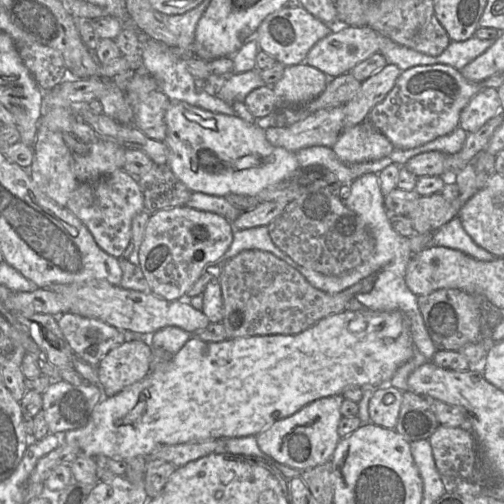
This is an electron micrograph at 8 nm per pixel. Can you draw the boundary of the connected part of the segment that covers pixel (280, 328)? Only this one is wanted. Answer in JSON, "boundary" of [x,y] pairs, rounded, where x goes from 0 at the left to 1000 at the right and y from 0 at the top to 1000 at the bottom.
{"boundary":[[[484,496],[442,526],[433,552],[442,591],[438,643],[452,673],[591,663],[637,633],[683,617],[694,591],[736,577],[744,556],[746,542],[675,581],[653,583],[619,567],[593,538],[540,502]]]}

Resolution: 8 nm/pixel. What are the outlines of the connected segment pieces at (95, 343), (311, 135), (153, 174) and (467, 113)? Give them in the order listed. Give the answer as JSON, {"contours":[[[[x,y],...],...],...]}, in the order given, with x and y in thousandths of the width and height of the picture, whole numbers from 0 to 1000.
{"contours":[[[[129,619],[113,637],[143,696],[188,728],[220,692],[248,677],[244,657],[190,631]]],[[[681,210],[649,214],[615,226],[573,250],[528,256],[528,276],[548,292],[577,302],[617,290],[659,294],[683,258]]],[[[304,325],[284,347],[262,347],[286,387],[286,419],[304,425],[315,417],[369,409],[381,379],[329,327]]],[[[960,175],[942,187],[917,216],[911,252],[927,264],[944,262],[994,218],[986,177]]]]}

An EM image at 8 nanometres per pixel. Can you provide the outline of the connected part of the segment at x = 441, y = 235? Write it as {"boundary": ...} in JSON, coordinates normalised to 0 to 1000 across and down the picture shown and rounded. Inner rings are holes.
{"boundary":[[[899,433],[887,444],[861,458],[857,490],[897,492],[954,518],[976,518],[986,510],[948,488],[921,456],[915,437]]]}

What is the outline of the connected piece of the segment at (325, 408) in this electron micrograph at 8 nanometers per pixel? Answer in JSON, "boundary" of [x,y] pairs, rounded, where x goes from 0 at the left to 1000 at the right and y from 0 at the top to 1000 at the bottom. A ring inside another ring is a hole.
{"boundary":[[[679,784],[641,788],[603,806],[583,821],[554,831],[508,863],[514,889],[556,921],[611,933],[653,915],[677,871],[671,841],[679,829]]]}

